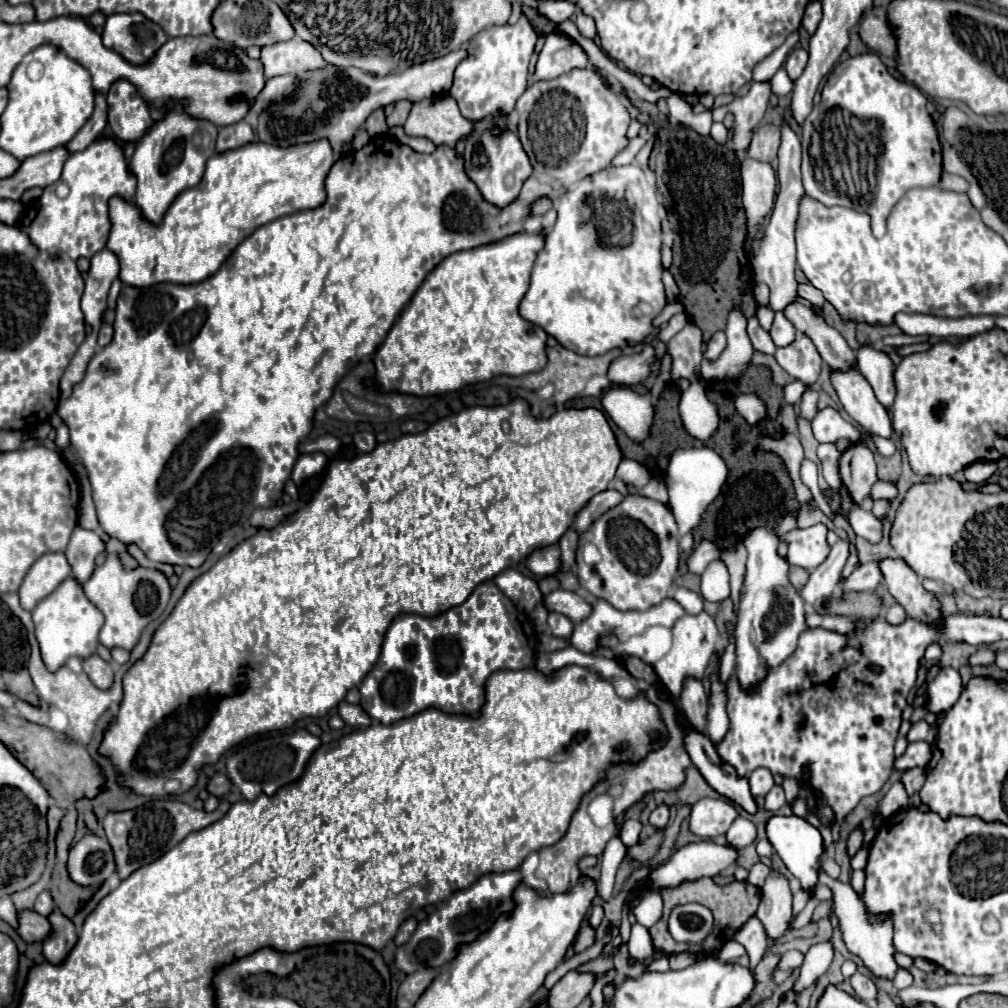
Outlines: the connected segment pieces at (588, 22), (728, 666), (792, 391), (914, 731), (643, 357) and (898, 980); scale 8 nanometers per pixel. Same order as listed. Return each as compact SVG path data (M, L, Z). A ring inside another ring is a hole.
M578 12L576 14L576 26L578 26L578 30L580 30L582 36L586 36L590 40L596 38L596 24L594 24L594 20L590 16L584 16L582 12Z
M730 642L730 644L726 644L726 652L720 663L720 672L724 672L724 680L728 680L732 676L732 660L734 660L734 656L732 656L732 642Z
M798 380L788 382L788 384L784 386L784 400L786 400L788 404L794 404L796 400L800 400L800 396L802 396L804 390L806 390L806 386L804 386L802 382L798 382Z
M920 720L920 722L912 724L912 728L910 728L910 732L908 732L908 740L910 740L910 742L922 740L922 742L932 744L932 742L936 740L936 728L934 728L934 726L930 726L928 722Z
M646 346L640 354L622 354L608 366L608 380L618 386L634 386L648 378L654 348Z
M900 968L900 970L896 972L892 984L894 984L896 990L904 990L904 988L908 988L908 986L912 984L912 976L910 976L910 972L906 972L904 968Z

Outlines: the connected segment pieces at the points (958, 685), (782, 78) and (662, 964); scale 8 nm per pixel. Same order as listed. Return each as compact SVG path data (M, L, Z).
M944 668L938 672L938 676L928 684L928 704L926 708L930 712L940 712L952 708L960 694L962 694L962 678L960 672L954 668Z
M780 68L780 70L772 76L770 84L772 84L772 92L774 92L776 96L786 96L786 94L790 94L792 88L794 88L794 82L792 82L790 76L784 72L784 68Z
M653 954L642 960L642 962L646 966L646 971L663 972L666 971L668 967L668 961L666 957L656 958Z

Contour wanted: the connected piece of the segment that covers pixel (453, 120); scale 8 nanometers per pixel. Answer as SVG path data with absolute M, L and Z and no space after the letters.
M440 96L436 100L422 100L420 104L414 104L410 110L410 116L406 120L406 130L408 136L422 136L432 140L436 146L450 146L454 148L458 140L466 140L472 132L474 132L474 124L472 120L466 120L460 110L456 100L452 100L450 96Z

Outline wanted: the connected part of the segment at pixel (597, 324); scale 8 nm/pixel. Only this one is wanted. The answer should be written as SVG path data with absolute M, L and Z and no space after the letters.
M636 164L604 168L570 186L570 190L556 202L556 210L558 220L546 234L546 244L536 258L530 290L520 304L520 316L544 328L566 348L584 356L598 356L600 352L626 348L644 340L654 332L652 320L666 306L656 188L654 184L650 188L646 172Z

